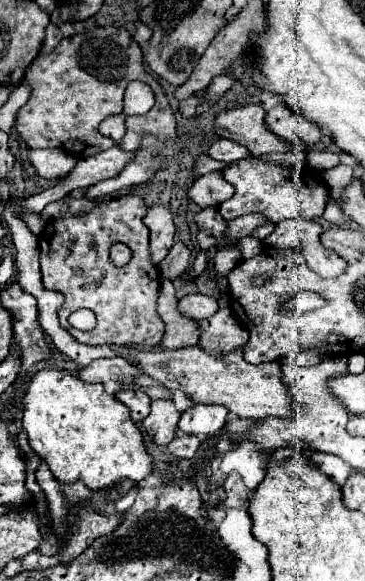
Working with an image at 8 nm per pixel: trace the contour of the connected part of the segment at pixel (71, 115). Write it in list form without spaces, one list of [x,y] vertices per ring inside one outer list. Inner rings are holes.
[[[106,26],[62,38],[52,52],[38,54],[26,72],[26,82],[32,92],[28,102],[18,110],[16,132],[28,148],[60,148],[76,160],[82,160],[110,146],[138,150],[142,138],[148,134],[158,140],[172,140],[176,136],[176,120],[170,112],[168,98],[154,76],[144,70],[142,50],[124,28]],[[132,80],[148,84],[156,96],[156,104],[144,116],[126,116],[126,134],[116,144],[112,138],[104,138],[98,126],[106,116],[122,114],[122,94]]]

